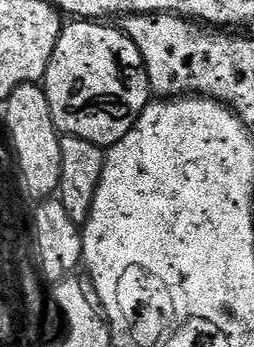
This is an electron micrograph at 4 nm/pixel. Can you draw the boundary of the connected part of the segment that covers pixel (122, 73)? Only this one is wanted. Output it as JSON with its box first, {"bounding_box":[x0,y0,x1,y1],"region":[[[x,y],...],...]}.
{"bounding_box":[42,19,150,147],"region":[[[76,19],[71,23],[65,24],[60,31],[60,38],[58,43],[54,47],[54,55],[50,55],[50,63],[46,67],[44,72],[44,80],[42,82],[42,88],[46,99],[50,103],[50,115],[54,119],[57,130],[61,134],[67,135],[69,137],[77,137],[78,139],[86,139],[90,143],[101,147],[111,147],[117,145],[119,141],[123,139],[128,132],[134,127],[134,123],[142,115],[142,111],[150,103],[150,86],[148,84],[148,72],[144,66],[144,60],[142,55],[138,51],[138,47],[134,47],[132,40],[124,34],[124,30],[119,27],[113,27],[111,29],[111,24],[101,23],[96,19]]]}

